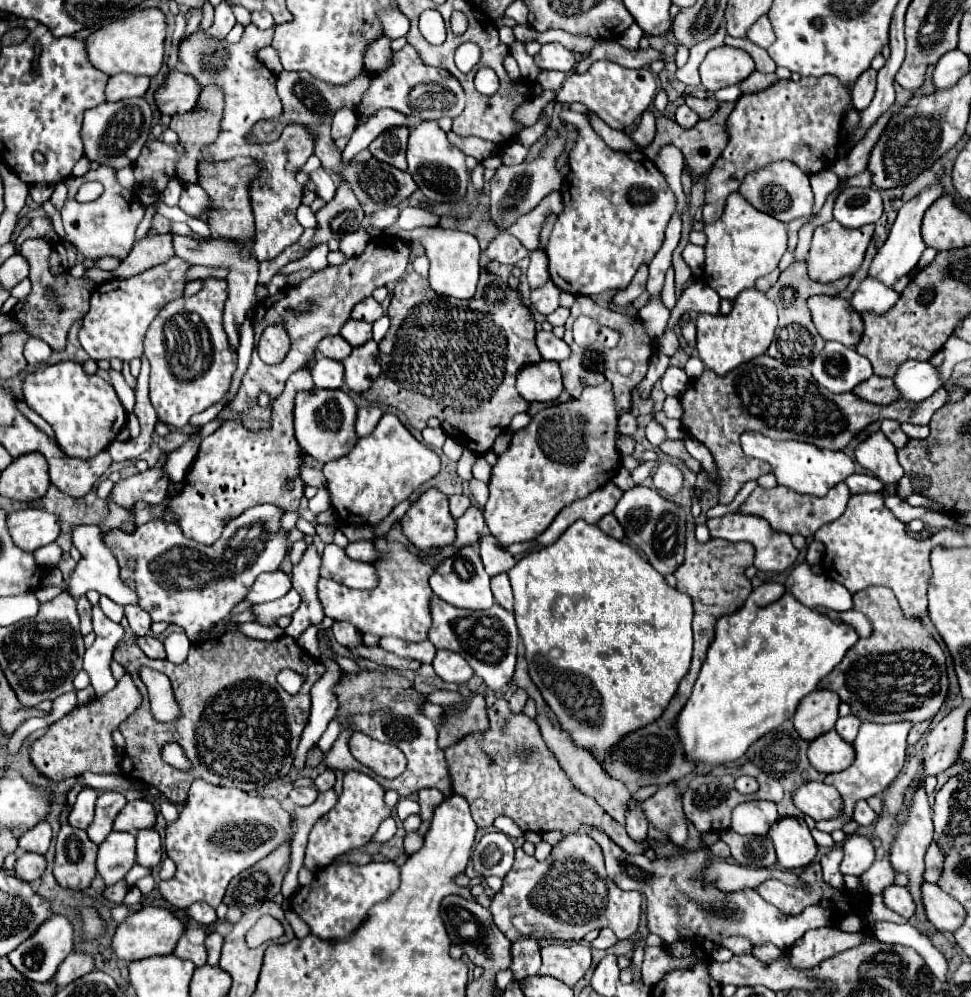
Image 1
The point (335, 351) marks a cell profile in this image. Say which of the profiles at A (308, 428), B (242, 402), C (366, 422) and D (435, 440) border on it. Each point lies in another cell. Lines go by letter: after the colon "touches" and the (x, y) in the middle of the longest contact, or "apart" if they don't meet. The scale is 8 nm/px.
A: apart
B: touches (323, 338)
C: apart
D: apart

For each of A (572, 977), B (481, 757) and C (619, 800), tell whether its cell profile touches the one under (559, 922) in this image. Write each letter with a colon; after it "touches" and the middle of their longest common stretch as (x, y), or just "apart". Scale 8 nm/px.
A: touches (567, 941)
B: touches (571, 832)
C: apart

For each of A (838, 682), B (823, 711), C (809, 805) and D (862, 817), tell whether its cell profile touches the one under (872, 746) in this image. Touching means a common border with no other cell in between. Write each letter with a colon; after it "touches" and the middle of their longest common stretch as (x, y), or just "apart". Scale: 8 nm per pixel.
A: touches (889, 722)
B: apart
C: touches (839, 793)
D: touches (854, 806)

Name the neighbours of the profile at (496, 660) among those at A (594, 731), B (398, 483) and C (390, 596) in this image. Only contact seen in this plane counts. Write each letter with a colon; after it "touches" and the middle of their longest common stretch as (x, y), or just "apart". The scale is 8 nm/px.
A: touches (516, 626)
B: apart
C: touches (429, 616)

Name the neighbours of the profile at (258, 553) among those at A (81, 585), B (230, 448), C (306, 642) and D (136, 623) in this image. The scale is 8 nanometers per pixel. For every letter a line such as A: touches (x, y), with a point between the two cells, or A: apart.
A: touches (111, 550)
B: touches (223, 527)
C: apart
D: touches (146, 611)

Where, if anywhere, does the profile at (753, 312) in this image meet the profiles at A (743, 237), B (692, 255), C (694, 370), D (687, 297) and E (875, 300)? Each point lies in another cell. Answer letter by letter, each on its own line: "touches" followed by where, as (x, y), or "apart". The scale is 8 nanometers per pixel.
A: touches (743, 290)
B: apart
C: touches (700, 359)
D: touches (709, 313)
E: apart

